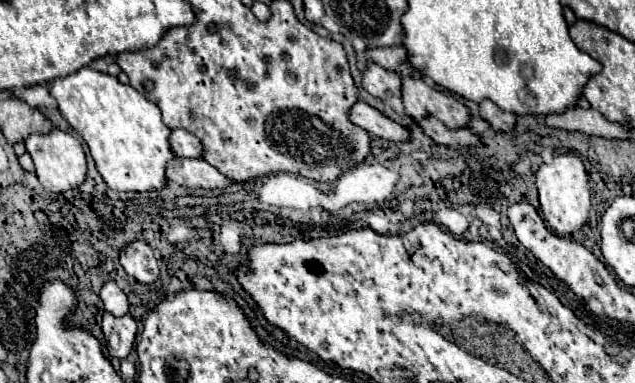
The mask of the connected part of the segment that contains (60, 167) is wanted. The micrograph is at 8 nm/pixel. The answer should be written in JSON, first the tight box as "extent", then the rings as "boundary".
{"extent":[25,128,87,194],"boundary":[[[55,128],[53,132],[49,132],[45,136],[41,136],[41,134],[29,136],[25,140],[25,146],[27,146],[27,152],[31,154],[31,158],[35,162],[37,178],[39,178],[39,182],[43,184],[43,188],[47,192],[61,194],[61,192],[77,188],[79,184],[85,182],[87,160],[85,160],[85,152],[83,152],[83,146],[81,146],[81,142],[79,142],[77,136]]]}

